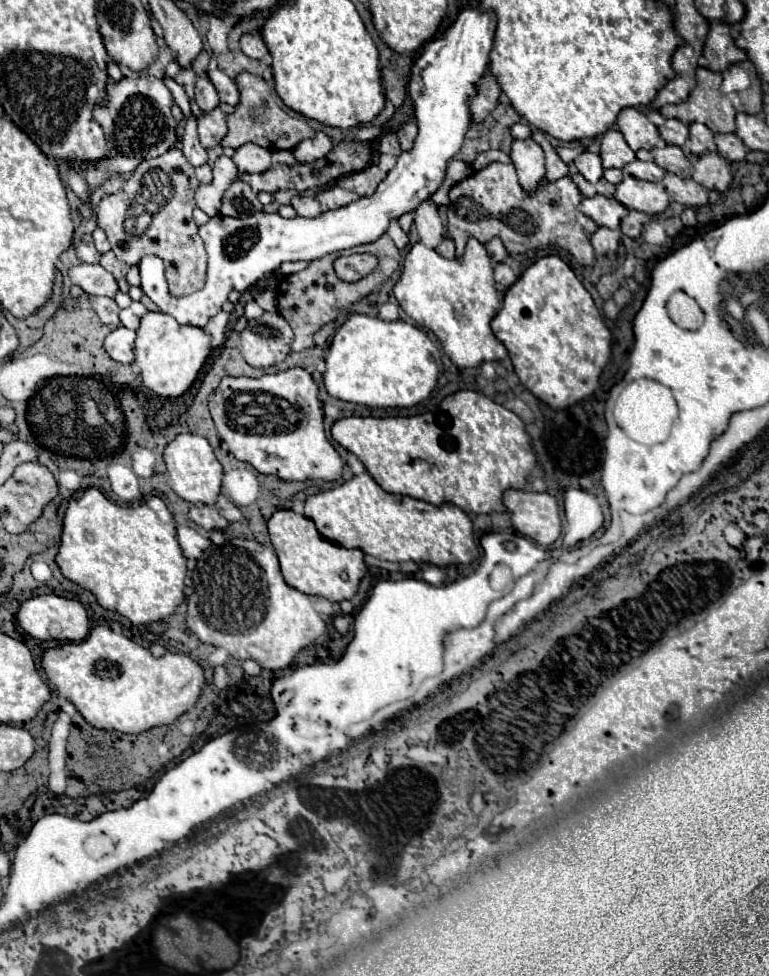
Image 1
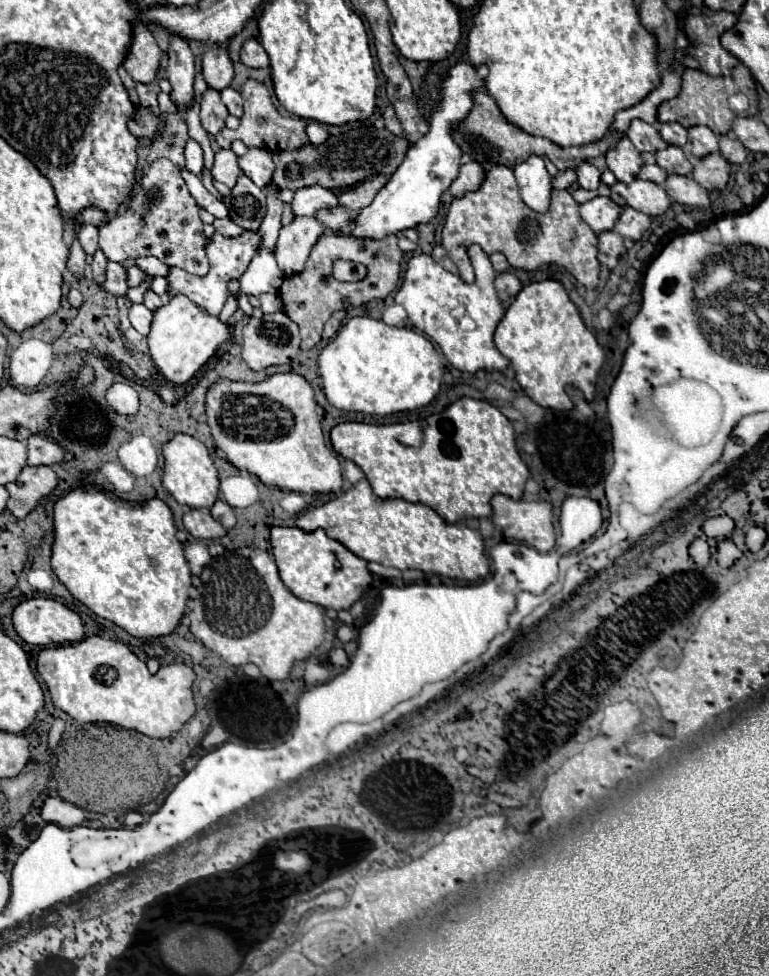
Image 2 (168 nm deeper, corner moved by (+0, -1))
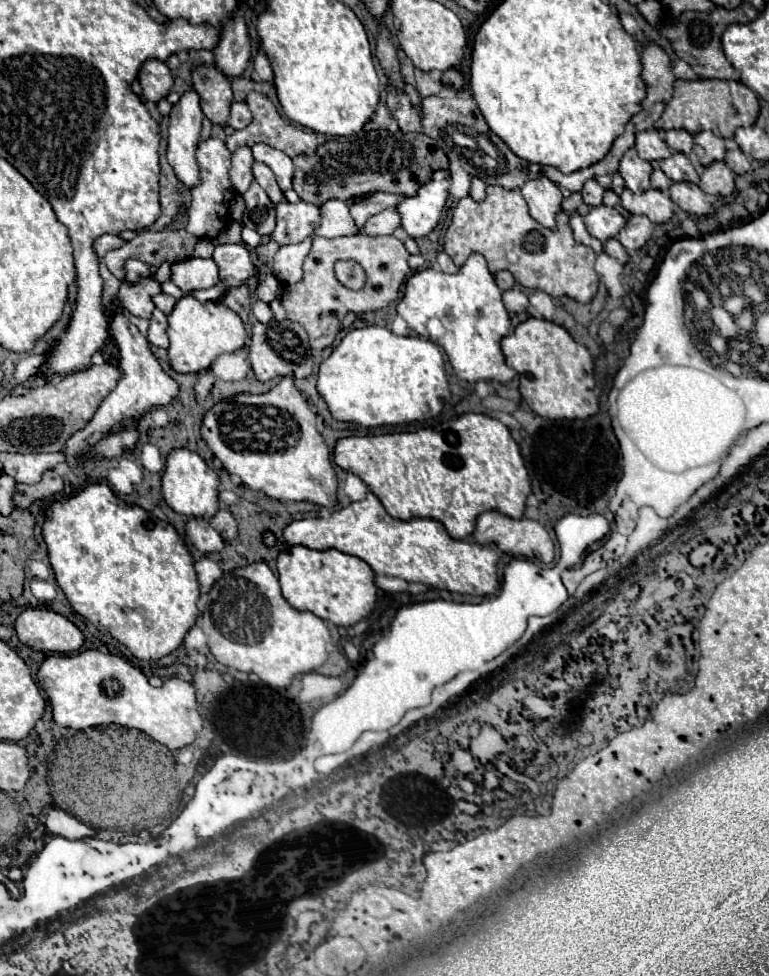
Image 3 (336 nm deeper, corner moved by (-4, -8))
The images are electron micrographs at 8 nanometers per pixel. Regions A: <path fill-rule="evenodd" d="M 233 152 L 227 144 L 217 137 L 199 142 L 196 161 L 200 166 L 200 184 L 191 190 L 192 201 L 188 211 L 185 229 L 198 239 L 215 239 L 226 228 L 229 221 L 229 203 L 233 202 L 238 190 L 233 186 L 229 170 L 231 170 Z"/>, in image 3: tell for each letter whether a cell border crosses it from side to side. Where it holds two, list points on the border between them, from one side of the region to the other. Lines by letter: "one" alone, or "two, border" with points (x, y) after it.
A: one

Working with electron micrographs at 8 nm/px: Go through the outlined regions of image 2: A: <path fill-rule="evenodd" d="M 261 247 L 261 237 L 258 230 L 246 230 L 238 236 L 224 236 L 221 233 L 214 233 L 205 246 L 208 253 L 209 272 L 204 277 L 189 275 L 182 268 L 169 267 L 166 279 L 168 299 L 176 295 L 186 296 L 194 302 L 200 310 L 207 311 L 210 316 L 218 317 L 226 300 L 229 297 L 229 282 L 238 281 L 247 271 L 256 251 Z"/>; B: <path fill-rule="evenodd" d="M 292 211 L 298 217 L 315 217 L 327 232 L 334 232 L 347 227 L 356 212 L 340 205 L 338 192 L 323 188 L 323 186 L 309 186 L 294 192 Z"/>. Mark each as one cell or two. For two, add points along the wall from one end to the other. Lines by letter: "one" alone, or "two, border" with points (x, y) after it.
A: one
B: two, border (340, 205), (320, 208), (314, 216)

